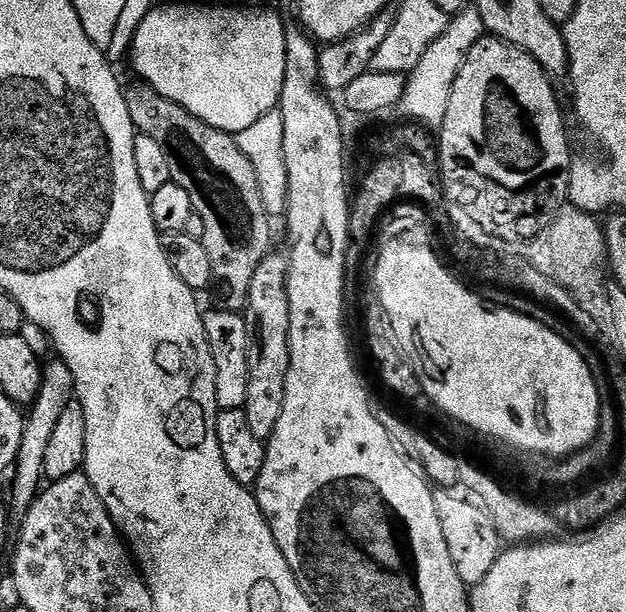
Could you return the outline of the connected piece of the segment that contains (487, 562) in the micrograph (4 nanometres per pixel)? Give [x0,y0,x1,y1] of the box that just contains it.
[435,492,501,588]

